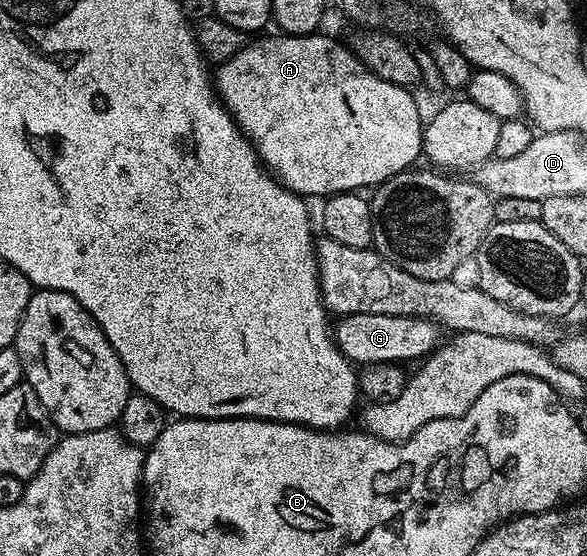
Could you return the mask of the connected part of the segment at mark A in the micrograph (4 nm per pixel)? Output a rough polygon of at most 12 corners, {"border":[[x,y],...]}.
{"border":[[330,36],[247,42],[212,76],[303,198],[423,155],[409,87]]}

